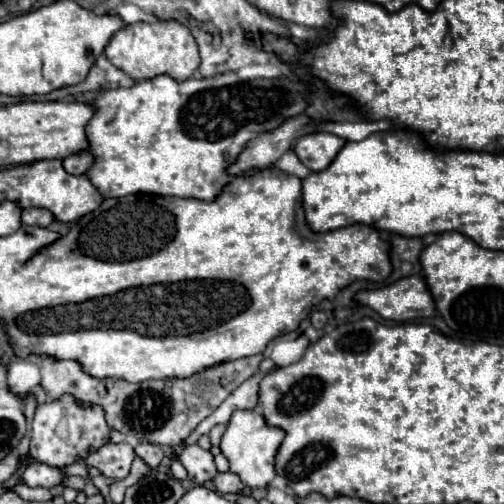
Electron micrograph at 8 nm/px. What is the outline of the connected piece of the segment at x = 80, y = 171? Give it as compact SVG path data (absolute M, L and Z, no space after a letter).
M76 153L76 155L68 155L62 163L64 163L64 171L68 171L70 175L84 175L86 169L92 165L92 155L90 153Z

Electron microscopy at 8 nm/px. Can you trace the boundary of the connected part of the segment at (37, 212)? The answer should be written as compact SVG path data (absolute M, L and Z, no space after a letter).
M30 207L22 211L22 223L24 225L38 225L38 227L48 227L54 221L54 215L48 209L42 207Z

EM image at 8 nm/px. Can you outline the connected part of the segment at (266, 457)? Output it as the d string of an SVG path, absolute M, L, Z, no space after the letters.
M236 411L228 423L228 429L222 437L220 449L230 463L230 471L240 477L240 481L250 489L262 489L272 483L274 473L274 455L284 439L284 431L278 427L268 427L264 417L256 411Z

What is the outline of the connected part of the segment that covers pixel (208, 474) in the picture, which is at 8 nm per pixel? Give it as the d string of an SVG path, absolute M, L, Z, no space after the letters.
M186 445L178 455L178 461L188 471L188 479L194 481L196 485L204 485L206 481L212 481L214 475L218 473L212 453L202 449L200 445Z

